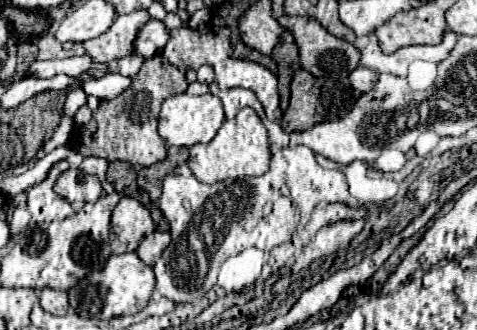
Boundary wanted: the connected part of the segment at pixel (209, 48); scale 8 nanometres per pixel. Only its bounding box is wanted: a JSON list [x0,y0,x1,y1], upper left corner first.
[164,27,282,119]

